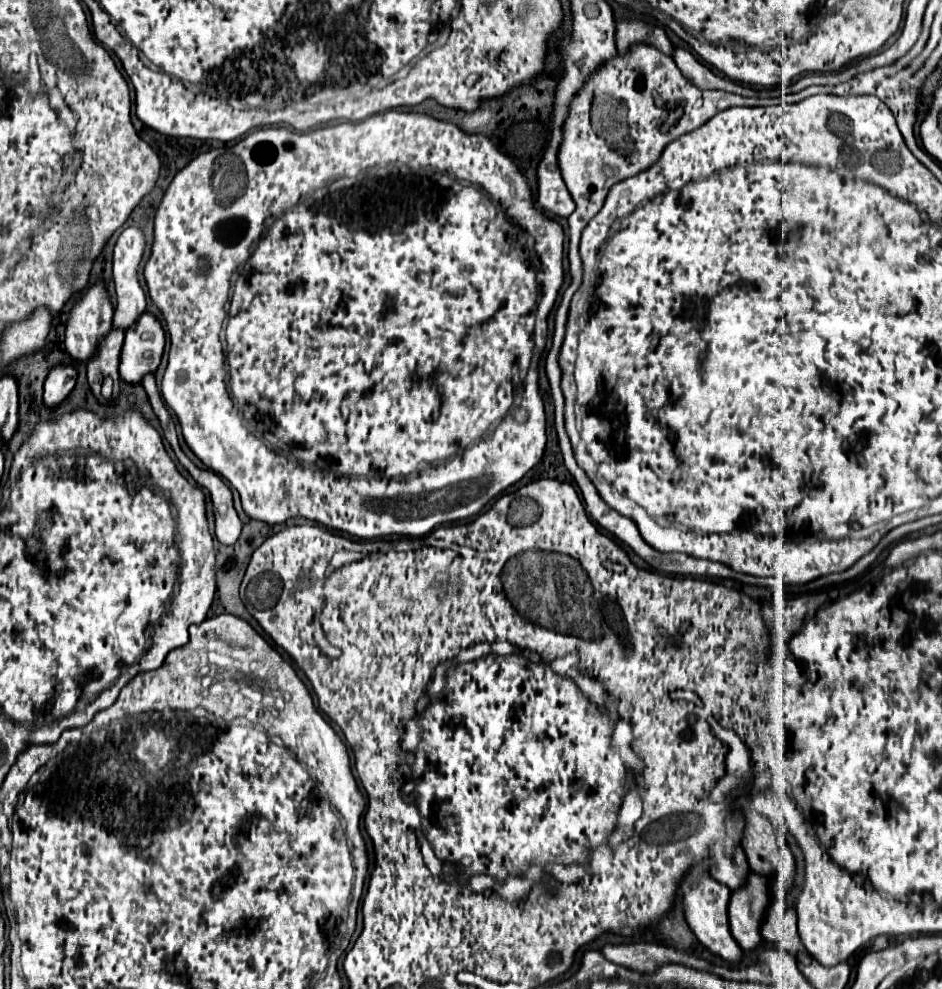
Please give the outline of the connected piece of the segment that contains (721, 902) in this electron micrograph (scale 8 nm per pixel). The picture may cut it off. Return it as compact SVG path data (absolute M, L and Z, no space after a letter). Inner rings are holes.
M701 876L701 880L689 888L683 896L683 912L687 918L687 924L691 926L691 930L695 932L695 936L699 938L699 942L709 948L713 954L721 956L723 960L735 962L741 960L741 948L737 946L737 942L733 942L733 936L729 934L729 920L727 920L727 902L729 902L729 894L731 890L725 888L723 884L719 884L717 880L713 880L711 876Z

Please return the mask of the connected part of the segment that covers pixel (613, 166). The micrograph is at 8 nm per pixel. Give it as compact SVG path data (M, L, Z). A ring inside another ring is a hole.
M639 42L629 46L629 50L625 54L615 54L613 58L609 58L607 62L603 62L601 66L597 66L589 78L585 80L585 84L581 86L581 90L575 94L575 98L569 102L569 110L567 110L567 118L563 122L563 140L559 146L559 170L561 176L567 184L567 190L571 194L571 198L575 200L575 212L567 218L569 222L569 272L571 272L571 284L563 294L563 300L555 312L555 332L551 338L551 348L545 354L545 374L550 385L550 393L554 404L554 425L557 432L557 426L564 428L564 396L561 390L561 370L557 366L557 354L559 348L563 344L563 336L565 336L565 320L567 320L567 310L569 310L569 300L575 294L575 290L581 284L581 260L579 260L579 238L581 238L581 230L587 226L587 222L601 210L605 196L609 192L609 188L615 182L621 182L629 176L639 174L641 170L649 168L663 152L663 148L675 140L681 134L687 134L691 130L695 130L697 126L701 126L703 122L707 122L713 114L717 114L719 110L731 108L731 106L770 106L778 104L777 98L759 98L745 97L731 94L731 92L723 92L723 90L703 90L697 88L691 80L687 80L681 70L677 68L675 60L667 54L663 54L659 48Z

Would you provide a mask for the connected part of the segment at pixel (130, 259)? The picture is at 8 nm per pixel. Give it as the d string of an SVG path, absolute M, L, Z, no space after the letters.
M127 226L113 254L113 280L117 290L117 306L113 326L127 330L145 310L145 292L139 284L137 270L145 252L145 234L139 226Z

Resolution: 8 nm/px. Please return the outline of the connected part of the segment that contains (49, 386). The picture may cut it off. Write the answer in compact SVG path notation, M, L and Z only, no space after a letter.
M57 364L51 368L47 380L45 380L45 394L43 400L47 406L57 406L61 400L67 398L67 394L73 390L77 382L77 368L73 364Z

